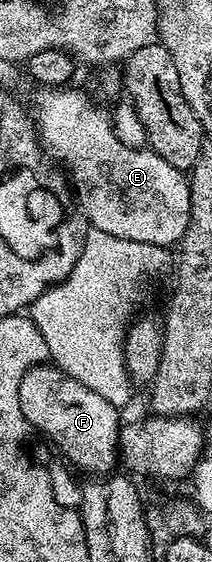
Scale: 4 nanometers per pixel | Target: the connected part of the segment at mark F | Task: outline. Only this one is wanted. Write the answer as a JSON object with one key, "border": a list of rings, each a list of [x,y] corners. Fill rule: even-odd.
{"border":[[[46,364],[29,369],[27,375],[23,375],[23,383],[19,383],[19,403],[30,427],[38,429],[75,468],[93,473],[89,475],[109,475],[114,472],[113,464],[118,464],[119,461],[119,438],[123,425],[123,421],[117,418],[118,406],[107,403],[60,369],[48,367]]]}

